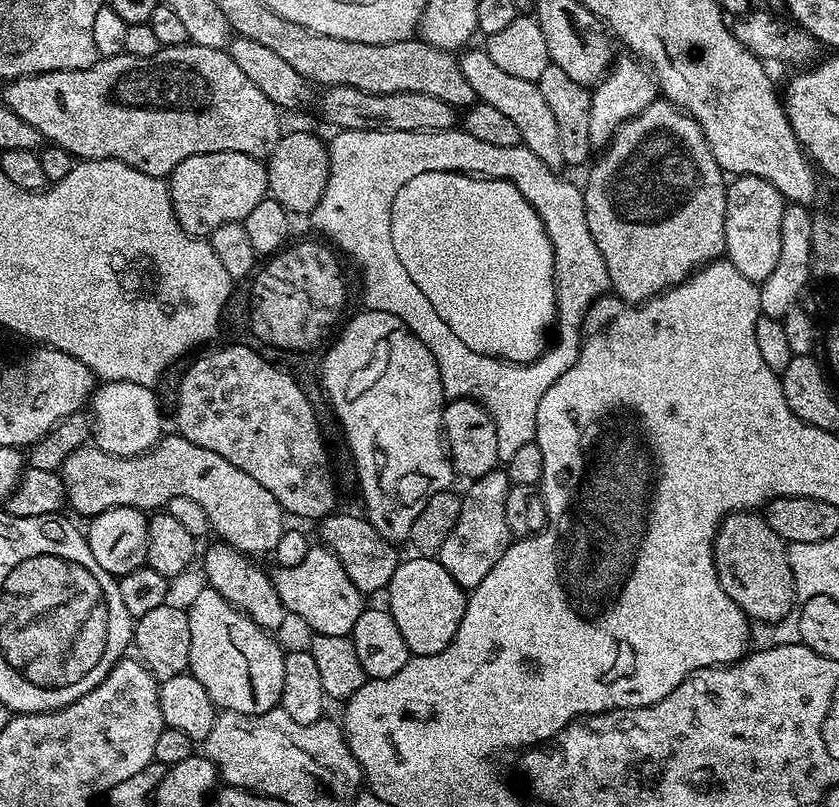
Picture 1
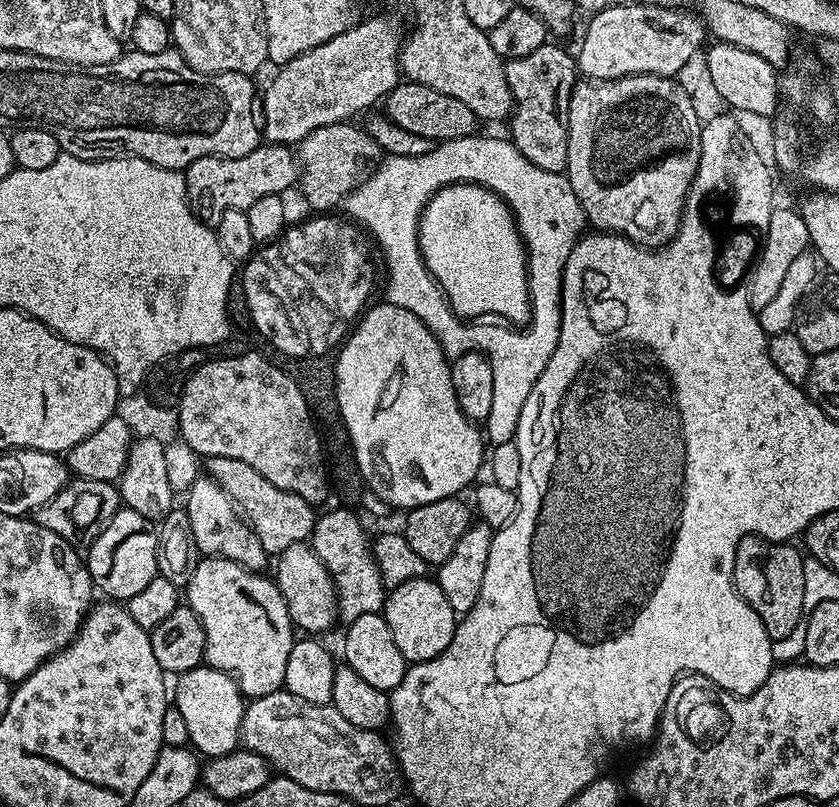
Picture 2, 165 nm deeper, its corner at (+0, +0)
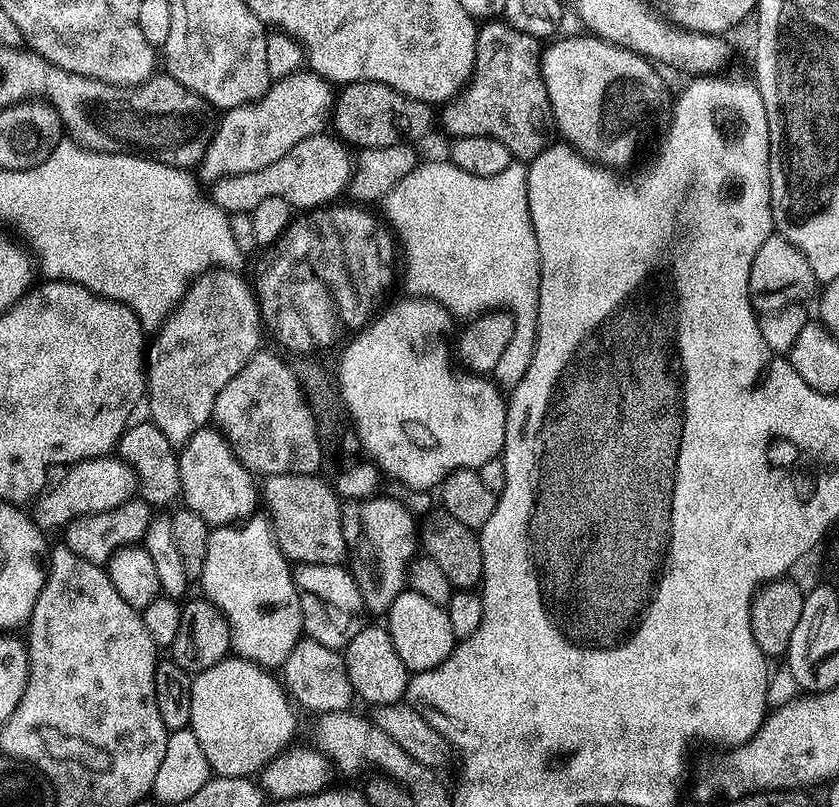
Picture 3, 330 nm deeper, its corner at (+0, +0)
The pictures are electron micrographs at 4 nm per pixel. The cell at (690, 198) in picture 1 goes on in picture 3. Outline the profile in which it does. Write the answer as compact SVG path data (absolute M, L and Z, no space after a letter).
M568 36L565 40L556 38L543 49L540 57L540 73L546 82L546 94L550 98L552 119L557 133L560 132L569 148L580 153L585 160L608 170L624 168L632 160L632 151L640 144L640 135L665 112L670 104L668 88L659 76L657 65L645 60L629 48L609 44L599 36Z

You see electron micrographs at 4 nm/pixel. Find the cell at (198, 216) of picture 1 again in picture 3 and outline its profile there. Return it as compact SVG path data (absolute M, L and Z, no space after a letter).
M321 134L302 138L298 146L294 146L278 162L270 162L262 170L254 170L246 174L221 176L210 192L210 198L223 212L252 212L258 202L266 198L286 198L296 210L311 210L321 206L328 206L339 192L347 189L354 167L353 157L348 156L349 149L343 140L332 134Z

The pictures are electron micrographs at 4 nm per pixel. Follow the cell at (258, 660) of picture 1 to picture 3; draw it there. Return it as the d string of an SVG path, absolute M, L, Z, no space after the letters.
M253 514L239 526L216 526L209 531L206 542L206 562L198 581L203 599L210 601L226 618L232 635L232 652L242 660L249 660L259 668L283 669L290 650L302 638L304 623L300 609L300 595L292 577L293 565L278 550L272 536L272 526L264 514Z

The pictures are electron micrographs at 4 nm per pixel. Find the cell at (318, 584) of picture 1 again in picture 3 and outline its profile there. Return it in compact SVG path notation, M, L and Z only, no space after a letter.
M377 494L366 500L350 500L341 507L342 534L348 547L346 564L369 613L383 617L394 598L405 591L408 566L418 552L418 520L404 504Z

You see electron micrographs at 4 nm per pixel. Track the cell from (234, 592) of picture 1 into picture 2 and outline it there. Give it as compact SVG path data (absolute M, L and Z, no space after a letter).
M201 474L190 486L186 493L186 502L182 507L190 518L190 527L194 534L194 542L198 542L201 557L221 556L227 560L238 562L242 567L249 568L251 572L263 573L269 567L270 553L258 542L258 534L254 534L251 523L242 515L236 503L222 490L217 480L207 474Z

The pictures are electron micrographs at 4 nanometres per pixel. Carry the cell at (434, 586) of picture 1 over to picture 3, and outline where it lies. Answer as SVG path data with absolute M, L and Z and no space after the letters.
M411 590L402 591L398 598L394 598L386 614L386 627L394 642L394 650L398 650L398 658L402 658L412 674L425 672L446 662L458 643L454 630L450 630L447 607L430 602L430 598L422 598L422 594Z

